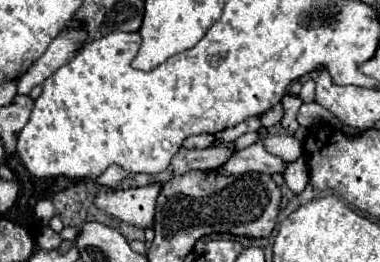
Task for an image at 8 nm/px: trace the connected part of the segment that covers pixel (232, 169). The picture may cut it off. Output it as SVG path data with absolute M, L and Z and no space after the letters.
M256 142L244 150L236 150L222 166L208 170L208 174L226 174L226 176L236 176L236 174L246 174L246 172L282 174L284 166L286 166L286 162L282 162L278 156L266 152L266 148L260 142Z

